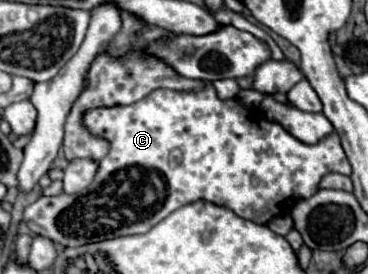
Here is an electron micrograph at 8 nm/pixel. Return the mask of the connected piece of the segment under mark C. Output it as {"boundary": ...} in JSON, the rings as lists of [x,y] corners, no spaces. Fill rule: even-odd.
{"boundary":[[[211,83],[203,85],[199,91],[155,89],[133,105],[93,109],[87,113],[85,125],[91,129],[91,133],[107,139],[111,149],[109,155],[99,161],[99,173],[95,175],[95,181],[89,185],[83,199],[71,199],[67,193],[55,197],[41,195],[23,211],[23,221],[33,233],[49,237],[63,247],[81,247],[121,235],[147,233],[169,213],[197,199],[223,205],[243,219],[267,223],[267,201],[271,221],[273,217],[283,215],[283,211],[289,213],[297,201],[315,195],[323,175],[351,175],[351,165],[337,133],[331,133],[315,145],[301,143],[279,123],[269,121],[263,115],[259,117],[257,113],[253,119],[253,111],[241,105],[237,99],[219,99]]]}

